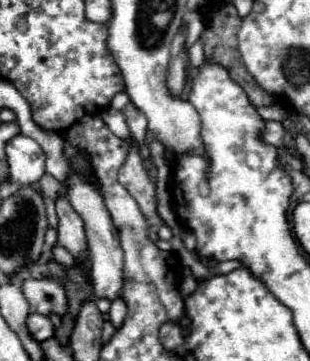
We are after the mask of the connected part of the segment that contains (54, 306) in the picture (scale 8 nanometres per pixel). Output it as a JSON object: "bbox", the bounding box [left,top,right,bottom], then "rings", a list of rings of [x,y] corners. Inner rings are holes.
{"bbox":[22,279,68,315],"rings":[[[26,279],[22,291],[30,303],[30,313],[64,315],[68,309],[64,287],[54,279]]]}

